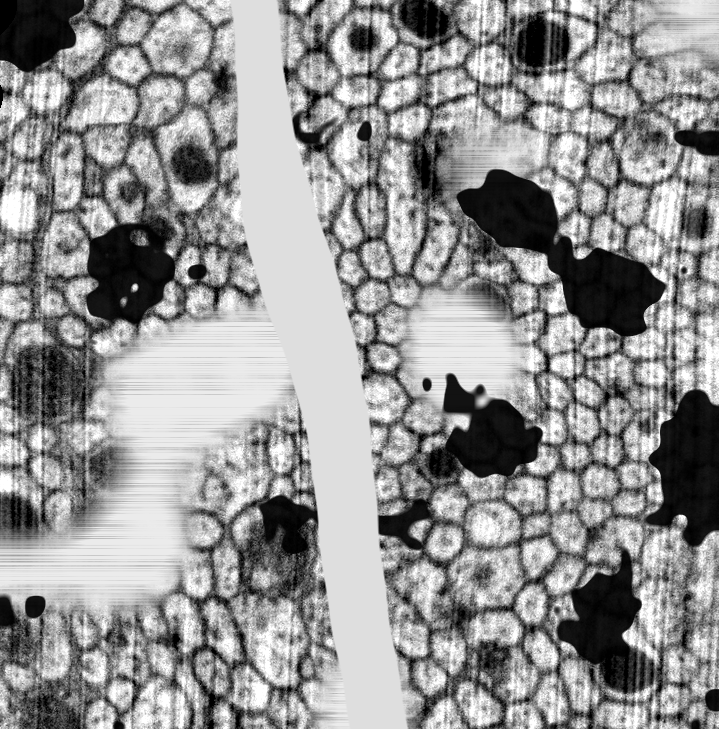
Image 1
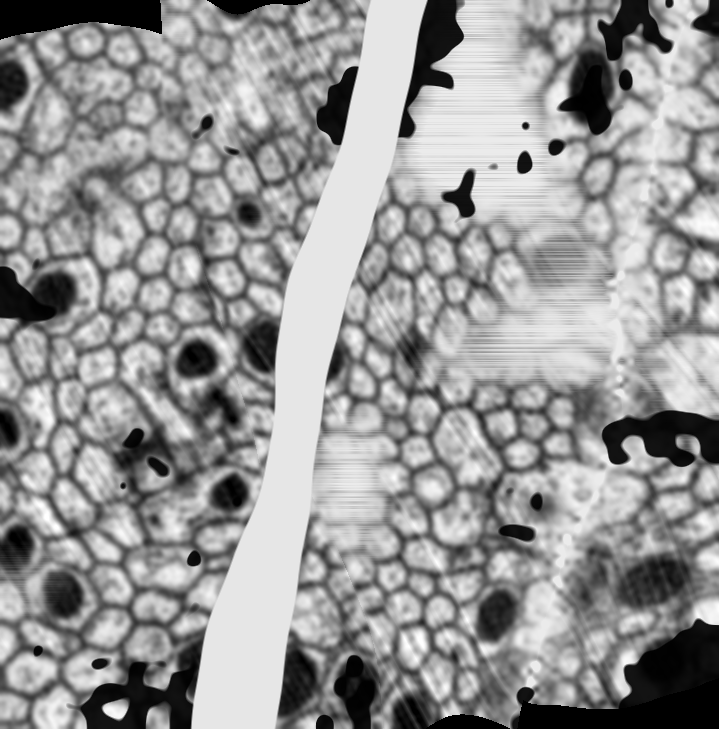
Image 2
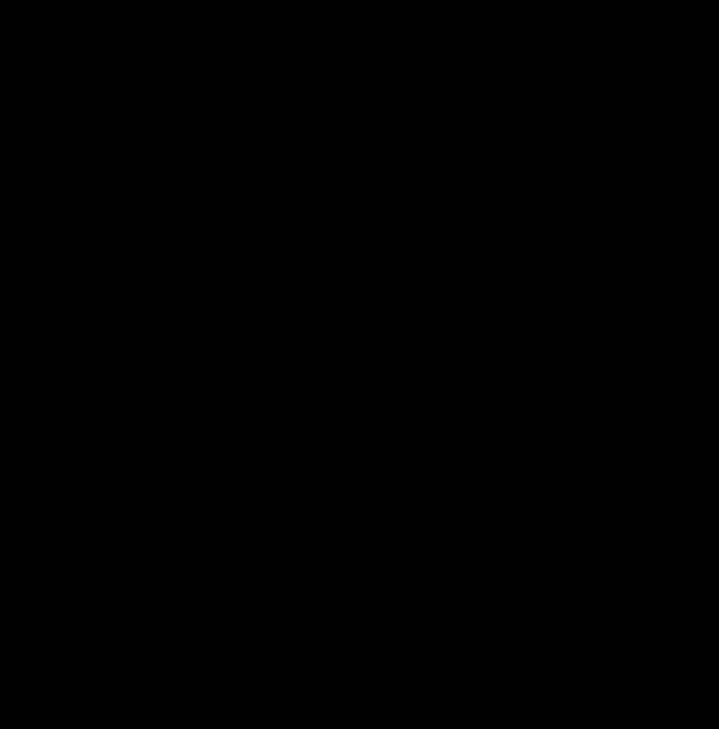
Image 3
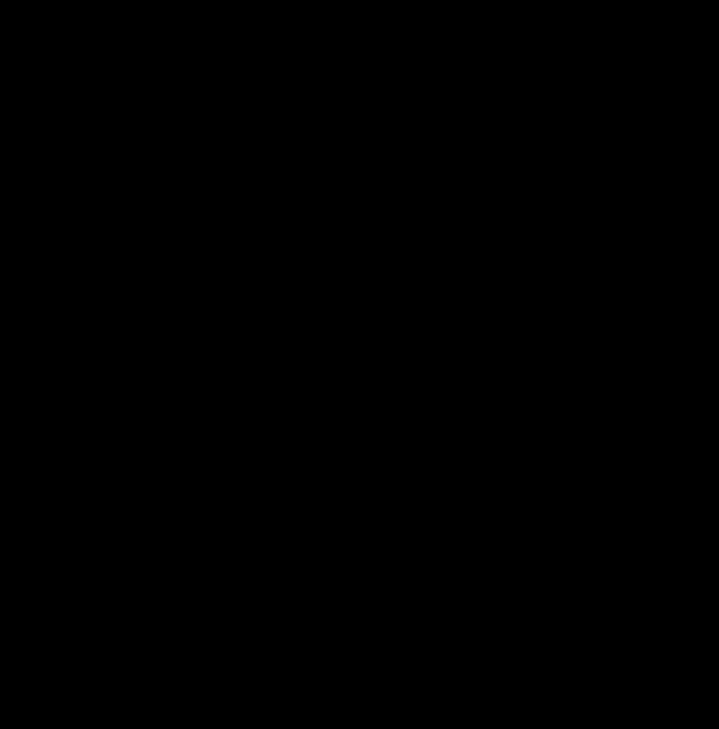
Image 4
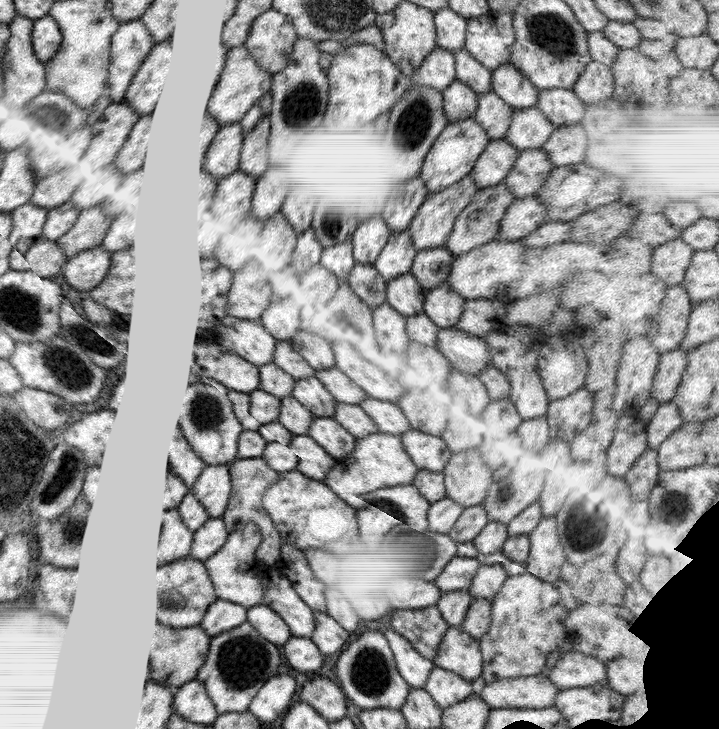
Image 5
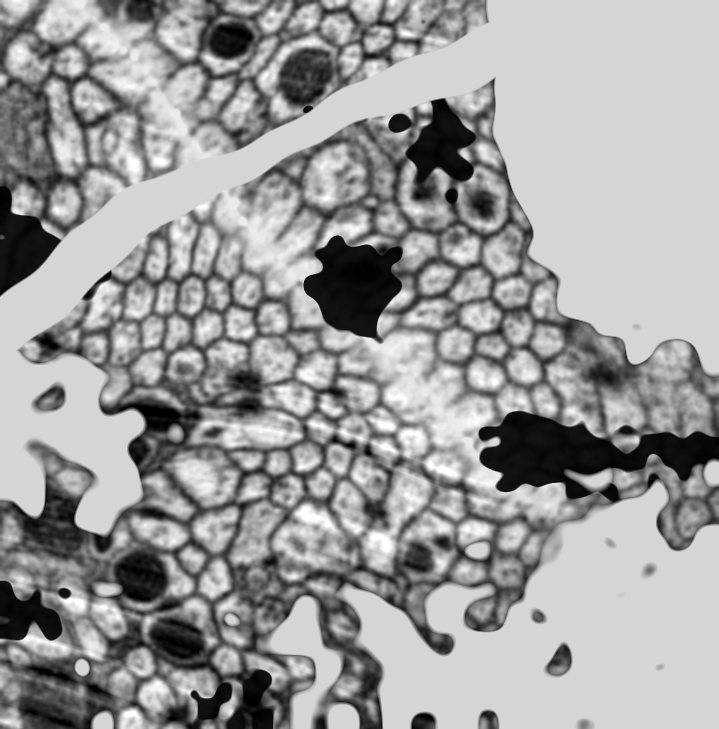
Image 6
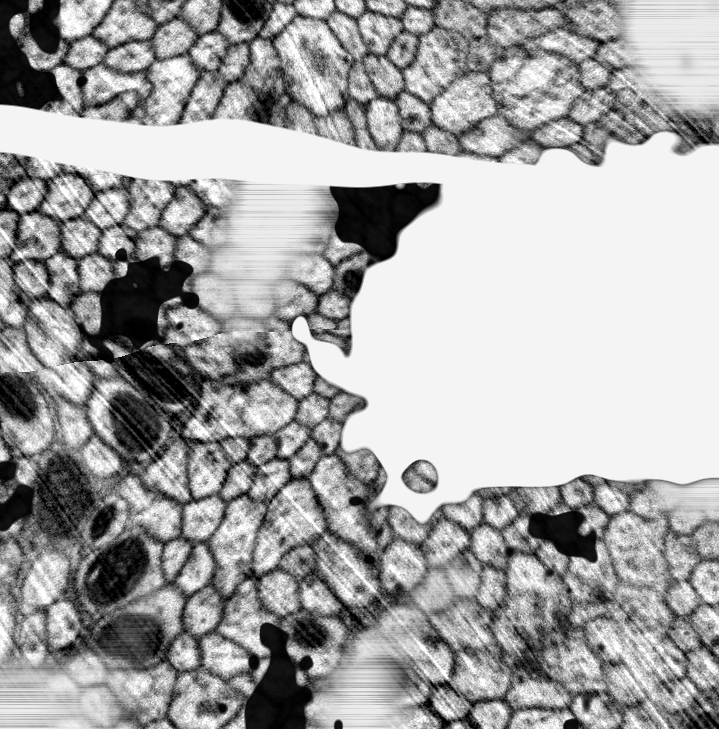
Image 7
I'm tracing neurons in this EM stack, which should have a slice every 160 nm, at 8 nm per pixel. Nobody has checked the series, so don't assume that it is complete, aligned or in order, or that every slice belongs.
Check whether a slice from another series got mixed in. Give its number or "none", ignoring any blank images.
none

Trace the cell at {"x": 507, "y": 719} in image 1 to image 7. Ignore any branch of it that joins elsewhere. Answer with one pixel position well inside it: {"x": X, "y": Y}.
{"x": 477, "y": 677}

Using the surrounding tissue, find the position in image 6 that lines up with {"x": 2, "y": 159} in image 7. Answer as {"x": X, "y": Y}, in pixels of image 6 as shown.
{"x": 22, "y": 149}

